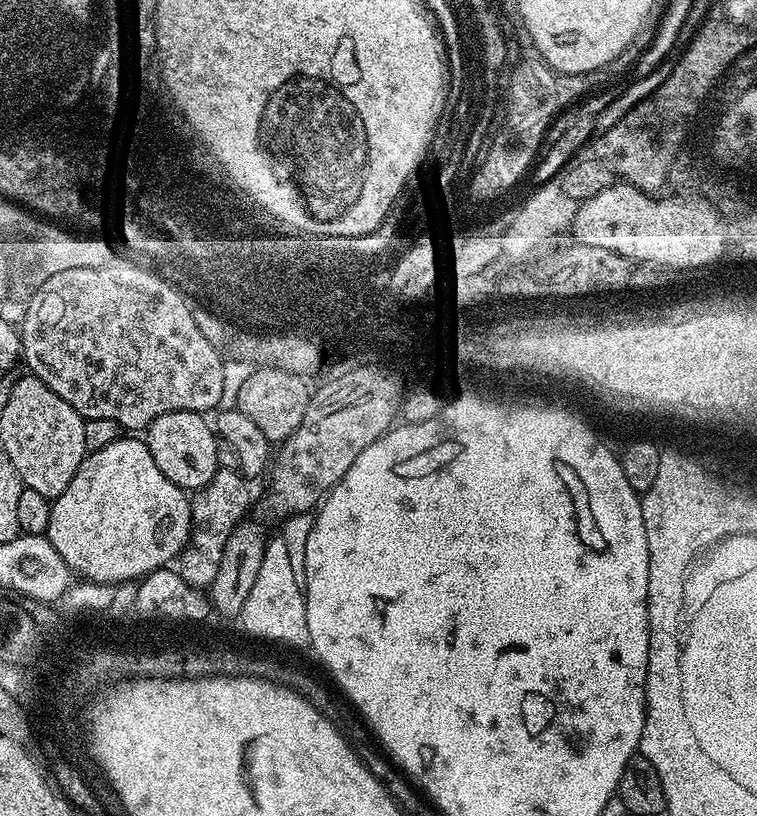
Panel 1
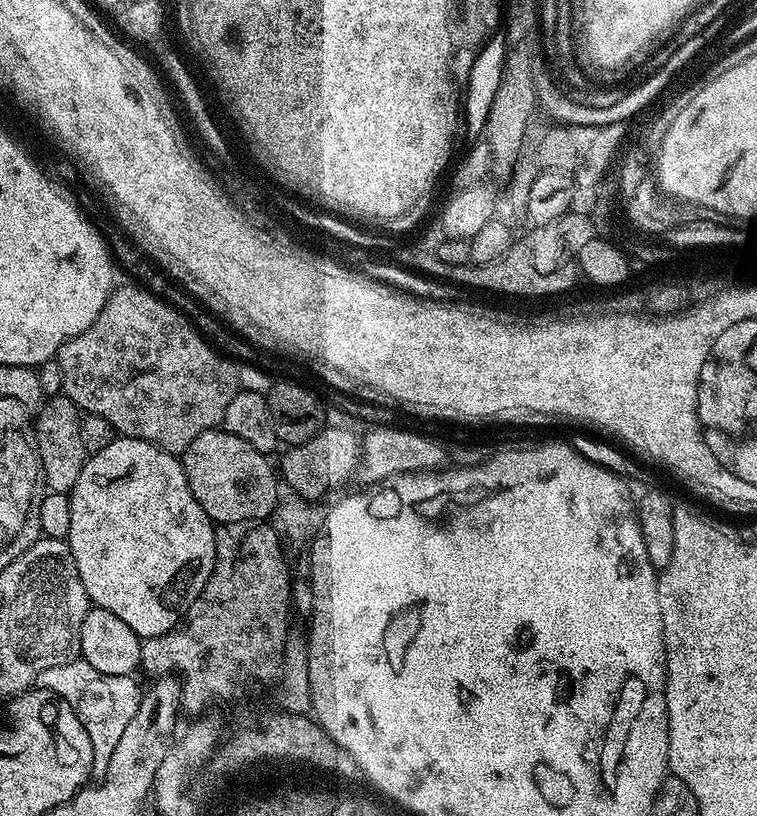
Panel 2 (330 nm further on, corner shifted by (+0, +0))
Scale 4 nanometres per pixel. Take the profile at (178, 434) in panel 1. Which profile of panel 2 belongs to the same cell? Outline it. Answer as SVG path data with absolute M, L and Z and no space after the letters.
M220 428L198 434L182 453L190 490L217 525L264 522L269 519L268 515L277 511L278 476L268 460L265 453L254 450L254 446L242 442L242 438L234 438L234 434Z

